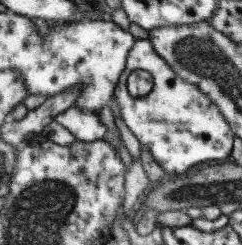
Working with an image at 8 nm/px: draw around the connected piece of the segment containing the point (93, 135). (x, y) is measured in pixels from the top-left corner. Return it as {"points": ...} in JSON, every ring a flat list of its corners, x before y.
{"points":[[68,108,62,114,54,118,54,122,62,124,66,130,70,130,78,142,94,142,102,140,106,128,98,122,96,114,84,114,78,108]]}

